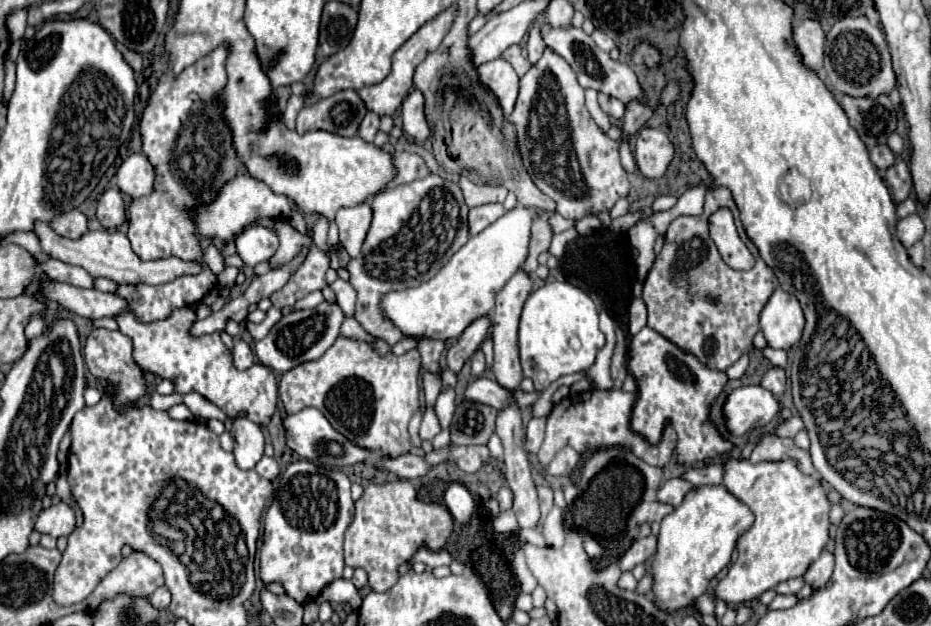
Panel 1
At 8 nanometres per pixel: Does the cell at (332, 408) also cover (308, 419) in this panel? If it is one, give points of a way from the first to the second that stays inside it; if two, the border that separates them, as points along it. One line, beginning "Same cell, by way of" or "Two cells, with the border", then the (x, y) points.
Two cells, with the border (285, 415), (296, 414), (305, 408), (313, 407), (325, 415), (325, 418), (329, 420), (331, 426), (337, 432), (346, 436), (357, 446), (369, 449)

